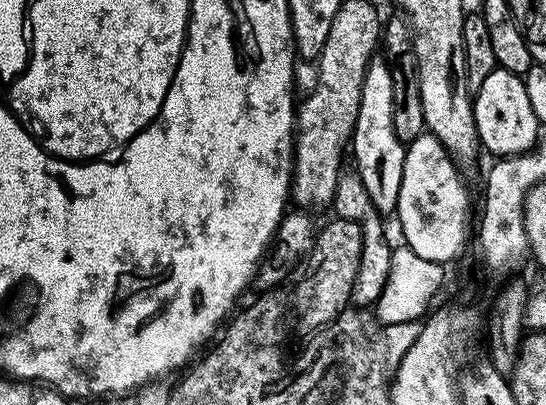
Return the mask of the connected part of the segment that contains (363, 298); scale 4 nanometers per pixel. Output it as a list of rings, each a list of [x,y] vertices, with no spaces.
[[[348,166],[341,171],[338,178],[336,193],[330,205],[331,211],[342,220],[359,220],[362,230],[362,258],[358,258],[358,274],[354,274],[354,290],[352,291],[352,304],[356,306],[376,306],[382,298],[382,292],[386,289],[387,279],[394,269],[394,250],[384,233],[385,217],[370,202],[370,194],[362,178],[357,174],[355,167]]]

